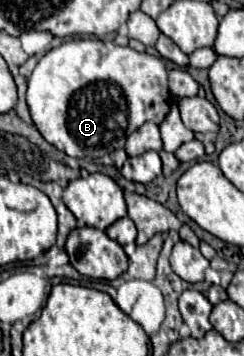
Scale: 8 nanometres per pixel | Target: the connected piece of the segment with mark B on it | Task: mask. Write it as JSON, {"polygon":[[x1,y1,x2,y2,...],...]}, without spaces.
{"polygon":[[73,39,51,49,33,69,27,89,27,105,39,133,59,151,71,157,99,159,125,145,125,139,145,121,161,123,171,109,165,63,149,53,137,53,131,47,99,39]]}

